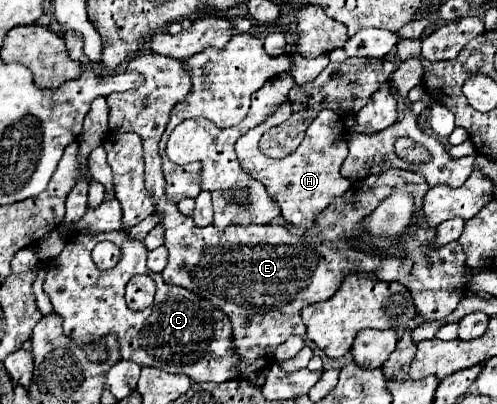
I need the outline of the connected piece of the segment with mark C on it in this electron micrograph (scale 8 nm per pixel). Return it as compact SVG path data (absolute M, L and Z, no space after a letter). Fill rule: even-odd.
M120 230L102 232L102 234L78 234L78 236L70 238L66 242L66 248L58 254L58 258L54 258L50 262L48 274L44 280L44 292L50 296L54 312L58 316L62 316L62 320L64 320L64 332L70 338L74 338L74 342L80 342L80 344L86 344L90 340L98 340L104 334L116 334L122 360L132 360L138 366L156 366L156 368L170 372L170 374L182 372L182 374L190 376L194 382L226 382L226 380L238 378L238 372L236 372L238 356L234 354L232 326L230 326L228 316L224 312L220 312L218 308L214 308L208 300L202 300L200 296L196 296L194 292L162 282L160 274L154 274L146 268L146 252L148 250L146 250L144 242L134 240L128 234L126 234L124 242L122 242L122 238L124 238L124 234ZM102 240L122 242L122 244L118 244L122 256L120 256L118 264L110 270L100 270L92 262L92 256L90 256L94 244L98 244ZM136 274L148 274L156 282L156 300L154 300L152 308L146 308L142 312L128 310L128 306L124 302L124 286Z

